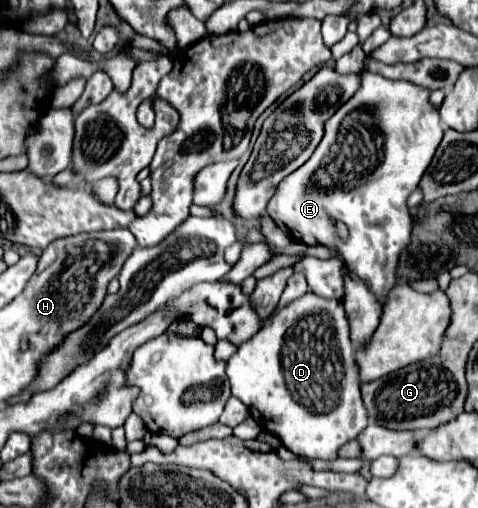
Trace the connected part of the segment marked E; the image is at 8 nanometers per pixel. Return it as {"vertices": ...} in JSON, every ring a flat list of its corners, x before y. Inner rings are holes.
{"vertices":[[362,71,362,85,360,89,354,93,352,99,348,99,332,117,330,121,326,123,326,133,322,137,322,141,318,143,316,151,312,153,312,157,300,167,296,169,296,173,290,173,290,177,284,177,280,183,278,183,278,189,274,193,274,197,270,199,268,203,268,215,280,225,280,229,288,235,288,239,296,241,296,243,306,243,306,245,328,245,328,247,338,247,338,251,342,253,344,257,344,263,352,269,352,273,358,277,358,279,364,279,366,285,370,285,370,291,374,291,374,297,378,297,380,305,386,303,386,293,390,293,390,289,396,285,398,277,396,277,396,267,398,267,398,257,402,255,402,249,406,249,406,245,410,245,410,229,414,227,414,219,408,211,408,197,410,193,418,187,422,175,424,175,424,169,430,165,434,153,436,153,436,147,440,145,442,137,444,137,444,129,440,125,440,117,438,117,438,111,432,107,432,103,428,101,428,95,430,91,428,89,422,89,418,85,410,85,408,81,390,81,382,75,376,75,376,73,370,73,370,71],[362,151,364,153,376,153,378,157,372,157,374,161,366,161,362,159],[342,221,346,227,348,227,348,237,342,239,338,237,338,229,336,229,336,223]]}

